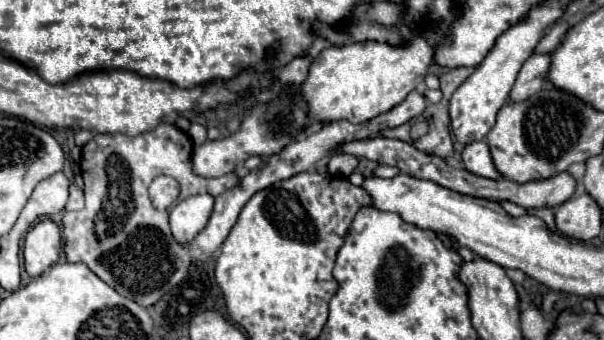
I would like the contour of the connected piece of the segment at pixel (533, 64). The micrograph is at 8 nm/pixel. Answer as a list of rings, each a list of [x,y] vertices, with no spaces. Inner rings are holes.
[[[532,54],[524,66],[520,68],[514,88],[510,90],[510,100],[508,102],[522,102],[528,100],[532,94],[536,94],[544,82],[546,82],[546,72],[550,66],[550,56],[548,54]]]

